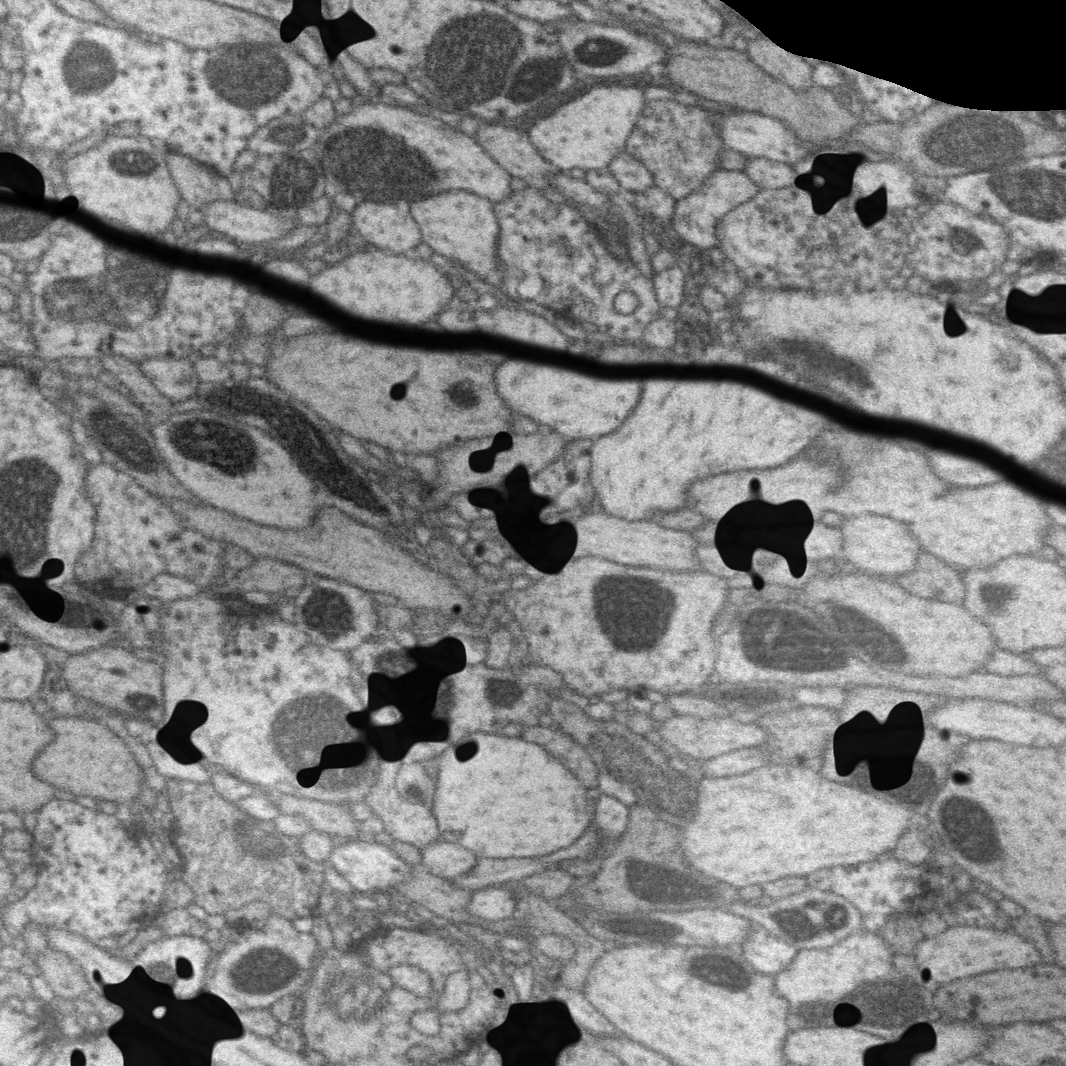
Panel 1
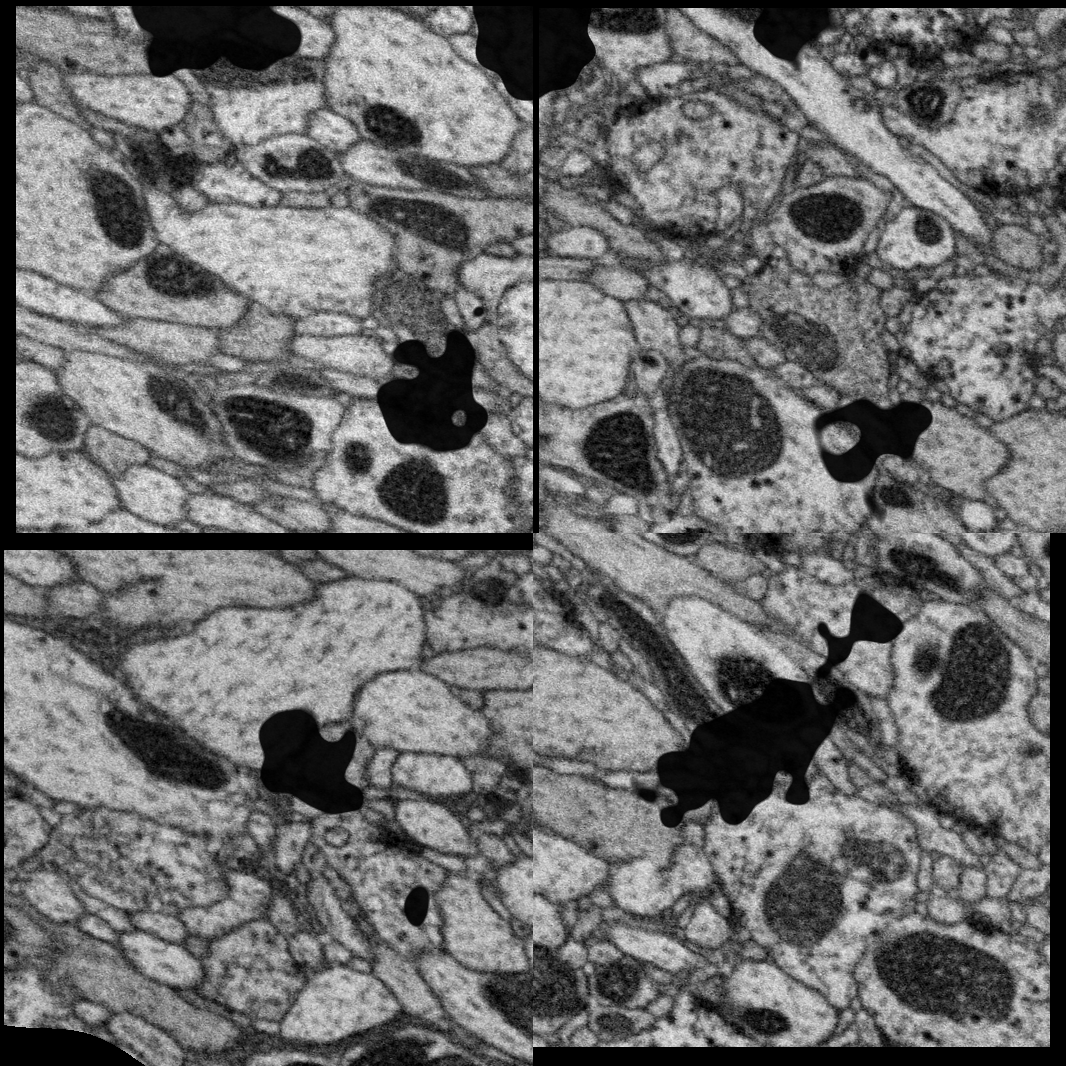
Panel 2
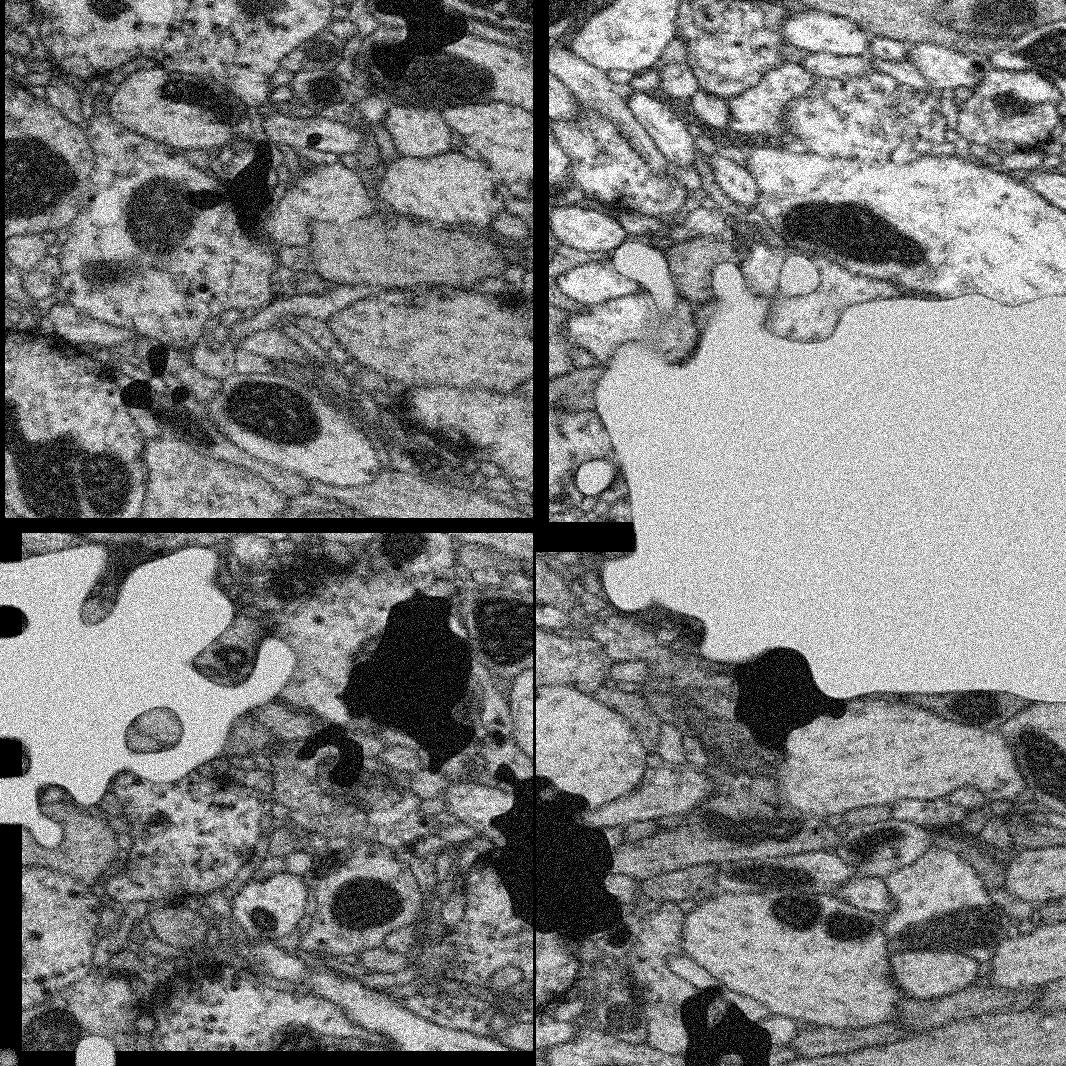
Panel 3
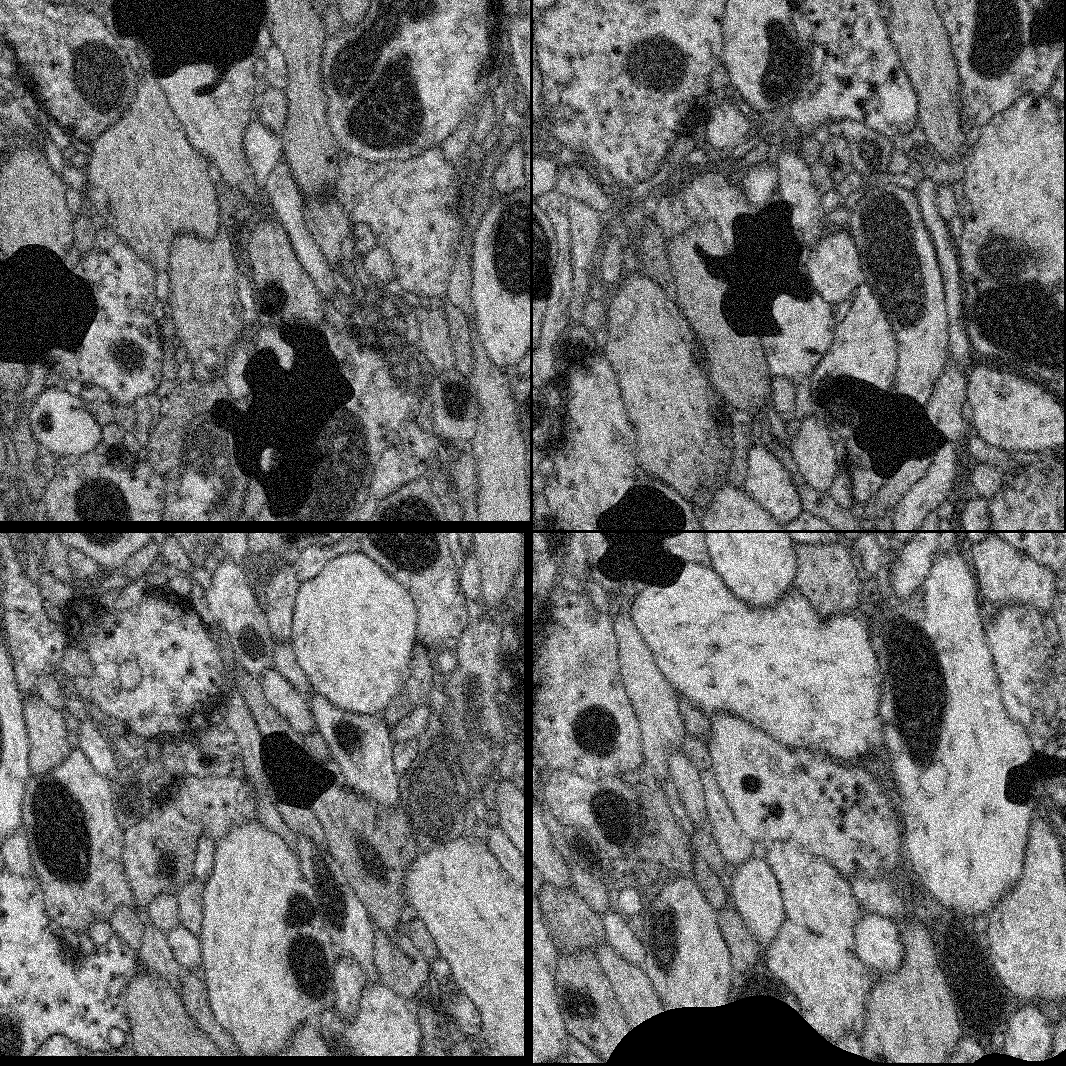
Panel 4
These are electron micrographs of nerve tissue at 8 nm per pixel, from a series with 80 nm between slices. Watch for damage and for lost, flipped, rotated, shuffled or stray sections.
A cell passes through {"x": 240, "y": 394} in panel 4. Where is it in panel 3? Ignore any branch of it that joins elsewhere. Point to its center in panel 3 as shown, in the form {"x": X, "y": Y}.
{"x": 291, "y": 727}

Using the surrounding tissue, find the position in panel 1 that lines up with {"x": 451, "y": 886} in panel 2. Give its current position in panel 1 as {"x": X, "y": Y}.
{"x": 506, "y": 280}

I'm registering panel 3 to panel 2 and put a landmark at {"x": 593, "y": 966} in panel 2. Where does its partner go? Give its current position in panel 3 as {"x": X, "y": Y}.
{"x": 346, "y": 99}

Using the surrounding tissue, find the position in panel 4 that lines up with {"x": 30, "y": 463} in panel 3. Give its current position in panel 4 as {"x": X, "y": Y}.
{"x": 373, "y": 36}

